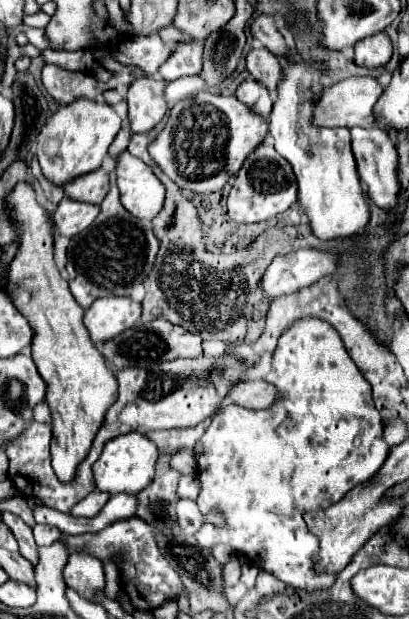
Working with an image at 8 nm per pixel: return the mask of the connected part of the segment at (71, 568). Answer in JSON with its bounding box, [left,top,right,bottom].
[63,553,105,601]

